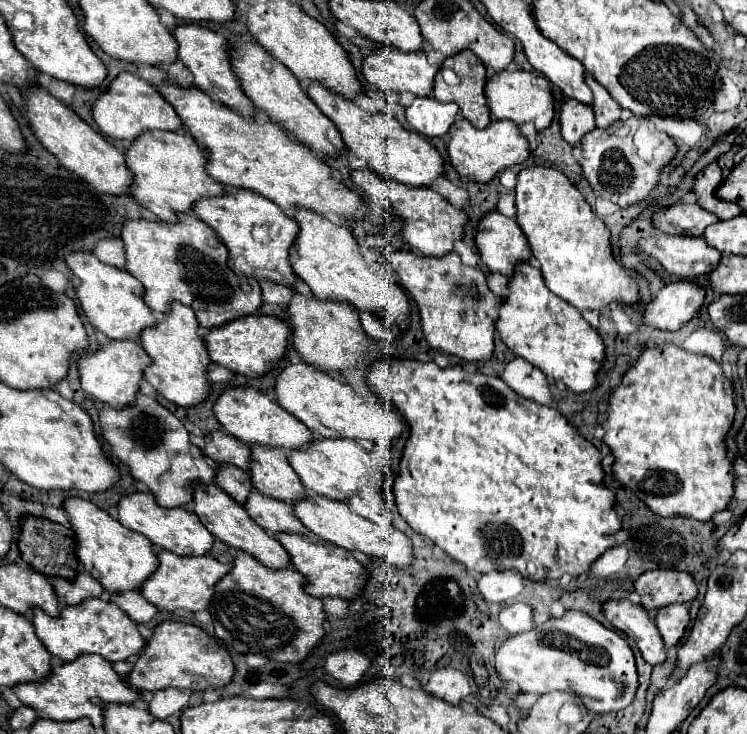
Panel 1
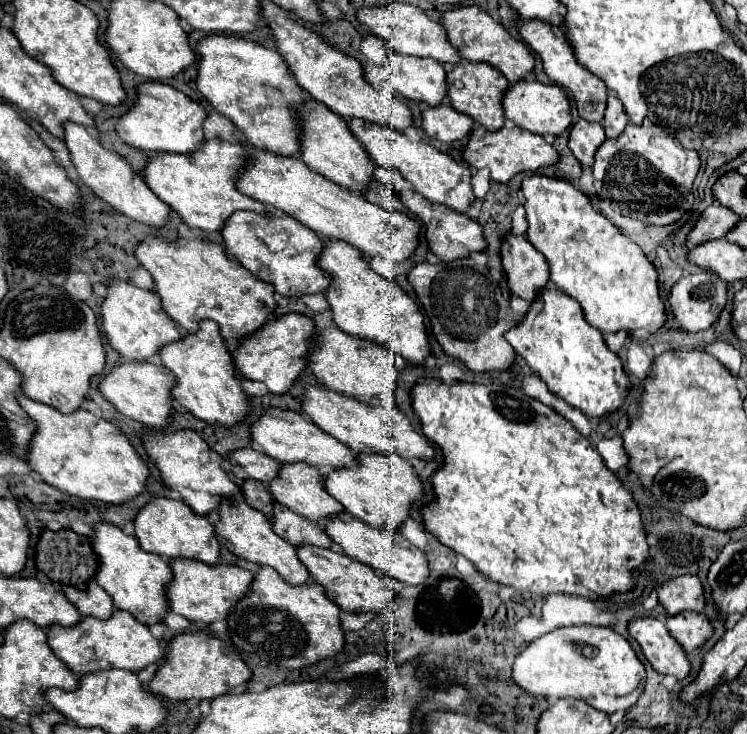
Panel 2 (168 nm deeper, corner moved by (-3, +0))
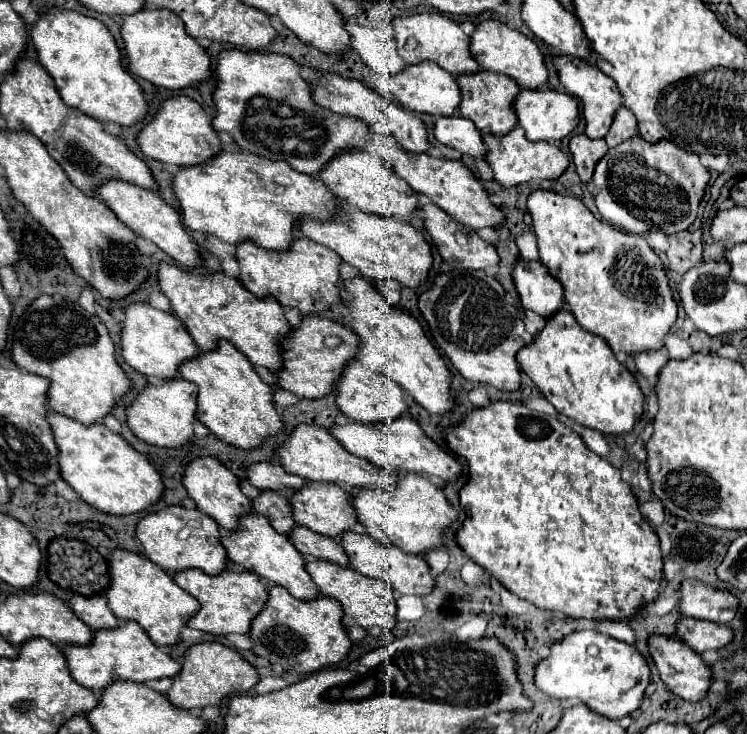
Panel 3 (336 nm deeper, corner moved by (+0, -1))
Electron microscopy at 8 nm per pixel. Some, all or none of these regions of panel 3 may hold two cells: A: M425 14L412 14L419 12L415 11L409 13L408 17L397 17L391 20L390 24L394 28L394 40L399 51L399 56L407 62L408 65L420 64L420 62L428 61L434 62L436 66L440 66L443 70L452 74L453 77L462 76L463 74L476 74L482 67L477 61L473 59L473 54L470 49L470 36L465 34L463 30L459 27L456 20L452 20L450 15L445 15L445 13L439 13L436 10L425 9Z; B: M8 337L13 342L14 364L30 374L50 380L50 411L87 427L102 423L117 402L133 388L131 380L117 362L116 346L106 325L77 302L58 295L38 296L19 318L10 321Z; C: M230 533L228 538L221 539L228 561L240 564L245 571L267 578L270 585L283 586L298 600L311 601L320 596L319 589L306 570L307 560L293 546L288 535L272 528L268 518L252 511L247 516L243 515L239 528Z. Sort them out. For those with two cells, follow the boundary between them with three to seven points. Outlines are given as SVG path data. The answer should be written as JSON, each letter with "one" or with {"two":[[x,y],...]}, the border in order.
{"A":"one","B":"one","C":"one"}

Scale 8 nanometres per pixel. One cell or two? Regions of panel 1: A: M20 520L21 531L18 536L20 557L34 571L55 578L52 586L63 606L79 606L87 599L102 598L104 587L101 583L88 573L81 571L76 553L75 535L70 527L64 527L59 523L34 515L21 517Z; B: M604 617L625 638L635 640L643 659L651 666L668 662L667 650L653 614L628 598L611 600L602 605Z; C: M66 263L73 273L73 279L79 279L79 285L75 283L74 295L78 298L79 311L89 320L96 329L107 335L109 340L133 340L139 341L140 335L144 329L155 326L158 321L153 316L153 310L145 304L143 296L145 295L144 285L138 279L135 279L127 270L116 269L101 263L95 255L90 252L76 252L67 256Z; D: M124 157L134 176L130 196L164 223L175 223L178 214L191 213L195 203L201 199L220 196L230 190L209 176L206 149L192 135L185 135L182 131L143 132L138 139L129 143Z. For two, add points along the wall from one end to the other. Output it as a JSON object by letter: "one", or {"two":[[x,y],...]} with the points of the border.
{"A":{"two":[[81,571],[71,580],[58,576],[55,578]]},"B":"one","C":"one","D":"one"}

